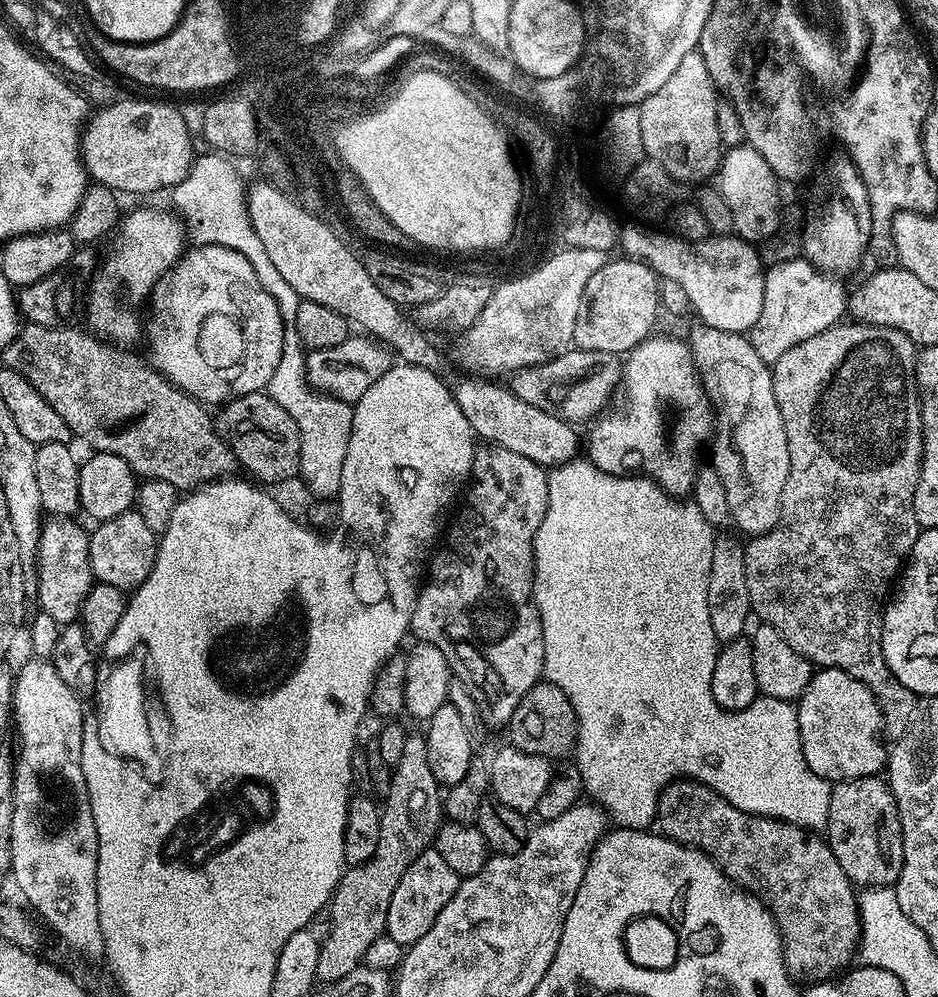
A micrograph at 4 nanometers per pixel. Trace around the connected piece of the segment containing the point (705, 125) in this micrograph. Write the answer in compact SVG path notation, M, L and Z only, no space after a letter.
M697 50L686 54L674 74L639 105L644 151L677 182L704 182L719 169L722 145L718 138L717 103L718 89L710 78L710 70L706 70L706 58Z

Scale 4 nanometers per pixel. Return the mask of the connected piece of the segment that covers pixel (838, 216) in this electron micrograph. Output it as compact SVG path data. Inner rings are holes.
M839 155L821 170L820 177L812 188L812 201L808 204L808 212L806 208L802 216L802 256L821 272L844 278L847 277L847 272L852 272L859 266L864 251L869 251L872 243L872 215L868 191L856 163L848 159L847 155Z

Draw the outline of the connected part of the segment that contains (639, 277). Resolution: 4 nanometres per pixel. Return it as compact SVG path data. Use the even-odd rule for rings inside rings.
M627 258L609 259L608 263L586 282L578 318L574 322L573 345L586 350L627 354L653 335L656 315L661 315L658 277L647 264Z

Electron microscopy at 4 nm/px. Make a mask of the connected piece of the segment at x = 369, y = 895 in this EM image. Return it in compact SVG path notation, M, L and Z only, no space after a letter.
M408 735L402 762L391 771L389 792L382 796L378 850L374 850L374 858L351 865L340 877L340 885L332 895L332 917L328 920L328 937L323 937L318 954L317 981L337 980L363 965L370 942L385 935L386 914L390 910L390 898L394 898L394 886L402 882L402 874L406 874L410 862L429 847L442 823L442 786L430 768L428 742L423 735Z

